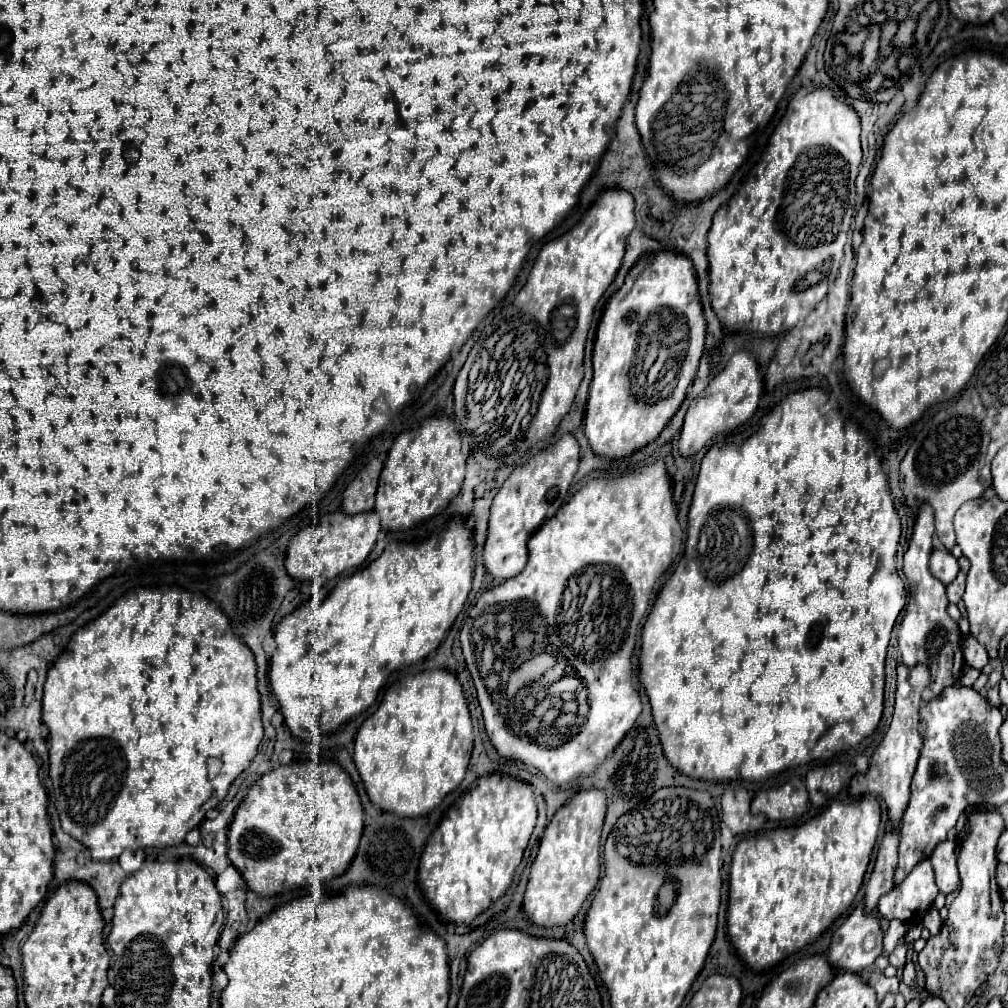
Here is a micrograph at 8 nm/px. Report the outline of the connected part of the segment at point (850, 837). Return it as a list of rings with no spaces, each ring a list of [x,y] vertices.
[[[863,796],[857,804],[843,804],[843,802],[833,802],[823,814],[815,816],[813,820],[797,826],[797,828],[779,828],[779,830],[767,830],[761,836],[753,836],[753,838],[745,838],[737,844],[735,852],[733,852],[733,864],[731,864],[731,890],[729,890],[729,910],[727,910],[727,932],[731,938],[731,944],[735,948],[735,952],[739,954],[741,960],[747,962],[749,968],[753,970],[769,970],[773,966],[777,966],[781,960],[785,960],[787,956],[791,956],[793,952],[805,948],[807,944],[813,944],[855,900],[865,870],[869,866],[869,858],[877,840],[877,832],[879,832],[879,804],[875,800],[875,796]]]

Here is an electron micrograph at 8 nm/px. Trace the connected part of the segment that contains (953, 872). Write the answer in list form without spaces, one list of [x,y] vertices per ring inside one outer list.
[[[943,840],[937,844],[937,848],[931,854],[931,864],[935,870],[937,888],[943,894],[951,894],[959,888],[959,872],[957,872],[957,856],[959,856],[959,844],[953,840]]]

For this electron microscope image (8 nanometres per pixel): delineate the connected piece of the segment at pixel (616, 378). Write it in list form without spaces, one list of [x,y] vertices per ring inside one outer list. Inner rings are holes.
[[[655,252],[655,254],[643,254],[639,258],[639,262],[631,268],[631,272],[625,278],[625,284],[611,296],[611,300],[605,306],[603,318],[599,322],[599,330],[597,330],[597,338],[595,338],[595,348],[593,348],[593,382],[589,386],[589,398],[587,398],[587,414],[585,414],[585,436],[593,448],[593,452],[597,456],[605,456],[605,458],[625,458],[631,456],[633,452],[641,450],[643,446],[651,444],[661,430],[667,426],[667,422],[673,418],[673,414],[679,410],[681,402],[685,400],[685,392],[689,388],[689,384],[695,378],[697,366],[699,366],[699,358],[703,354],[703,342],[705,342],[705,316],[703,316],[703,308],[699,304],[699,290],[697,290],[697,280],[695,280],[695,272],[693,272],[693,264],[691,260],[683,258],[677,252]]]

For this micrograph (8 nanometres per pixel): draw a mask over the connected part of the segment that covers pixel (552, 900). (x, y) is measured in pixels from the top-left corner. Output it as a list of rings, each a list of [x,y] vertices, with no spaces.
[[[599,790],[577,792],[551,820],[539,844],[525,890],[523,910],[529,922],[545,928],[565,926],[581,910],[599,882],[599,840],[607,798]]]

